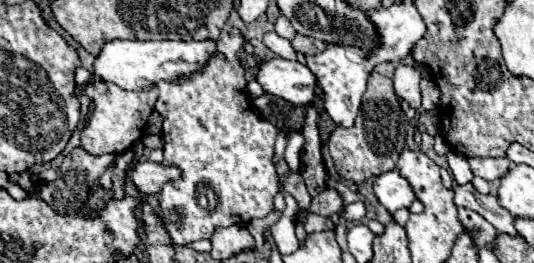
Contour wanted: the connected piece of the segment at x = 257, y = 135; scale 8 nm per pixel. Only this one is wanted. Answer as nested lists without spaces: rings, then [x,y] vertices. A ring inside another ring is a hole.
[[[224,28],[220,38],[216,40],[216,52],[220,52],[220,60],[212,60],[200,76],[192,76],[192,80],[184,82],[160,82],[156,110],[164,118],[162,124],[162,150],[164,150],[164,166],[178,166],[182,170],[180,180],[164,184],[160,192],[160,206],[156,206],[158,218],[164,222],[172,244],[188,244],[194,240],[210,238],[218,226],[240,224],[246,226],[254,218],[268,216],[274,206],[272,200],[278,194],[280,180],[274,170],[274,140],[276,126],[260,118],[250,104],[250,96],[246,92],[244,66],[236,64],[236,52],[252,52],[252,44],[242,36],[238,28]]]

